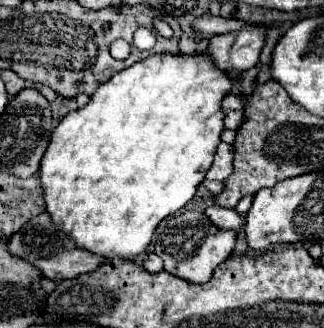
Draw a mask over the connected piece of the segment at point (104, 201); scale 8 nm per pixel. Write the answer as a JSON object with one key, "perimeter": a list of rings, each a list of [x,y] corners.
{"perimeter":[[[178,53],[178,55],[150,55],[142,61],[138,61],[136,65],[112,75],[106,83],[102,83],[102,87],[98,87],[94,91],[94,95],[90,97],[88,105],[82,109],[76,109],[72,113],[68,113],[60,125],[54,129],[50,145],[42,157],[42,165],[40,165],[40,181],[44,187],[44,199],[46,199],[46,211],[50,213],[52,221],[64,229],[78,247],[88,249],[90,253],[98,253],[102,257],[126,257],[126,259],[134,259],[138,255],[142,255],[154,235],[154,229],[158,227],[158,223],[170,215],[172,211],[182,209],[194,195],[198,185],[202,183],[202,179],[206,177],[206,171],[210,169],[212,161],[214,161],[214,153],[216,147],[220,143],[220,133],[224,131],[224,111],[222,111],[222,99],[232,91],[232,79],[228,71],[222,71],[214,65],[212,57],[206,53]]]}

